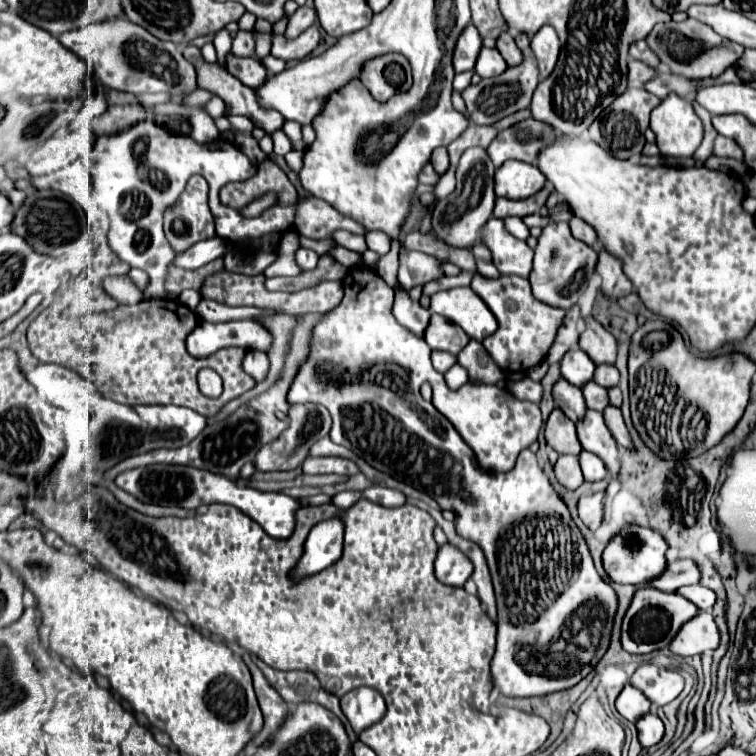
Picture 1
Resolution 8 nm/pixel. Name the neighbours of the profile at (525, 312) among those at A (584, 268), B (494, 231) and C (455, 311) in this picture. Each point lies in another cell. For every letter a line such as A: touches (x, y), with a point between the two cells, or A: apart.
A: touches (543, 301)
B: touches (514, 275)
C: touches (488, 309)

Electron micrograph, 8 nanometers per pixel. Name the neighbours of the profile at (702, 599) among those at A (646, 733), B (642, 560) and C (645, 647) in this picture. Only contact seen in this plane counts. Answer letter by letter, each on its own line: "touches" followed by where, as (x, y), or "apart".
A: apart
B: apart
C: touches (688, 600)

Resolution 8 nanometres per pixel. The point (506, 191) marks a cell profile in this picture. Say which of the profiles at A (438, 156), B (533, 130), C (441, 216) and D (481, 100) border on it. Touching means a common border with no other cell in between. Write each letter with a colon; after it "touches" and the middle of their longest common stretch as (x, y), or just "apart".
A: apart
B: touches (517, 160)
C: touches (493, 183)
D: apart

